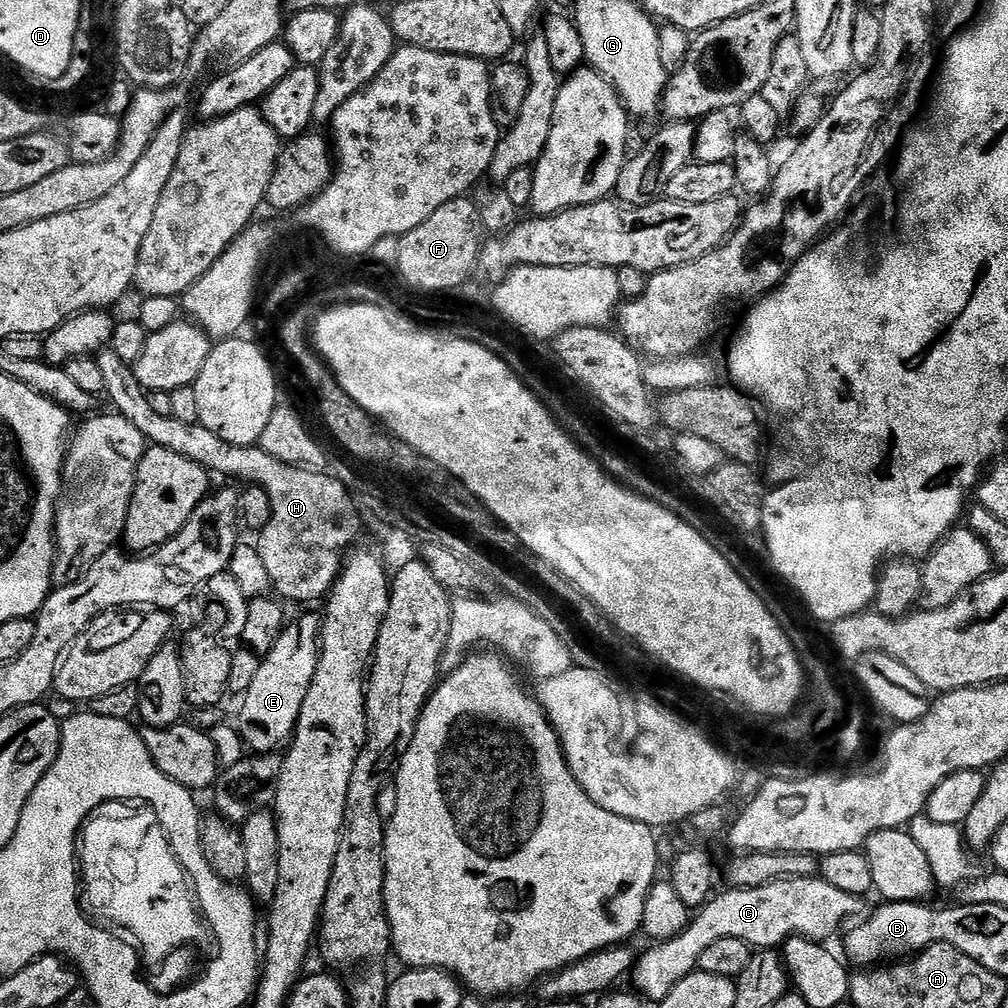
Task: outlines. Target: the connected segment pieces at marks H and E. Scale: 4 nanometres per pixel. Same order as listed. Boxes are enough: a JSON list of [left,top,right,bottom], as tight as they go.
[[96,350,360,604],[238,615,321,754]]

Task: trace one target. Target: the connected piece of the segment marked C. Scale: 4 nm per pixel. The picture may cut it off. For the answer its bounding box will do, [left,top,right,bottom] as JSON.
[630,875,866,1002]

